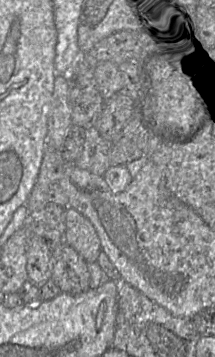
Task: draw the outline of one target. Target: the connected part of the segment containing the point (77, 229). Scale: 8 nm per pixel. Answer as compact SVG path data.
M71 207L66 209L66 228L64 241L78 252L83 259L96 262L101 250L101 244L92 223Z

